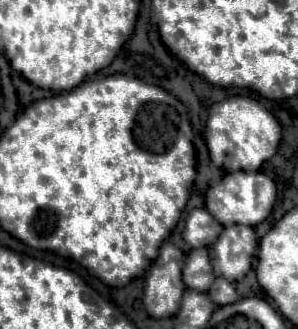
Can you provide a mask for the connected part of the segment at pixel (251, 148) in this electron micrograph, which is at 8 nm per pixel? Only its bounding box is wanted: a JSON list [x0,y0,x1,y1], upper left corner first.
[206,96,280,172]

